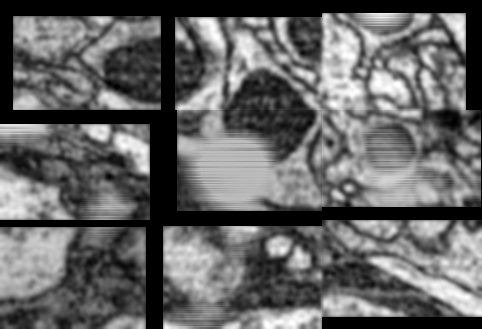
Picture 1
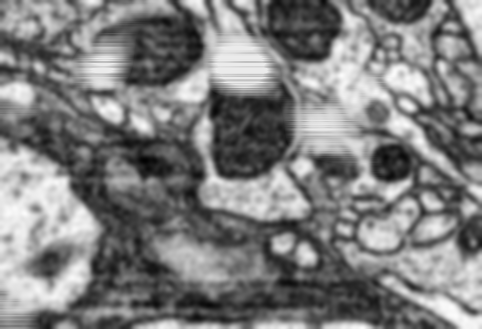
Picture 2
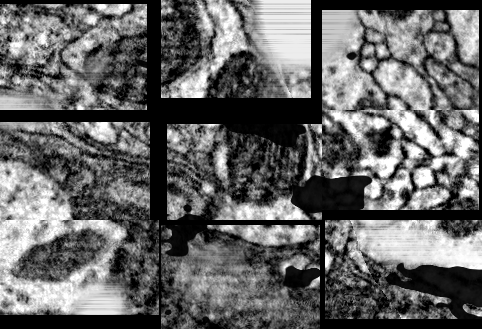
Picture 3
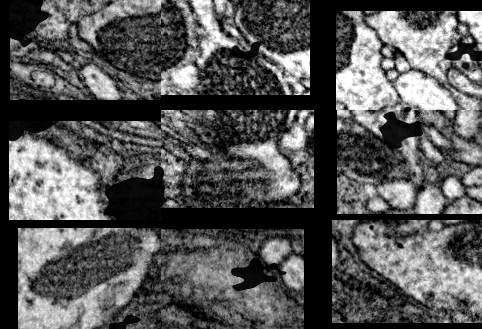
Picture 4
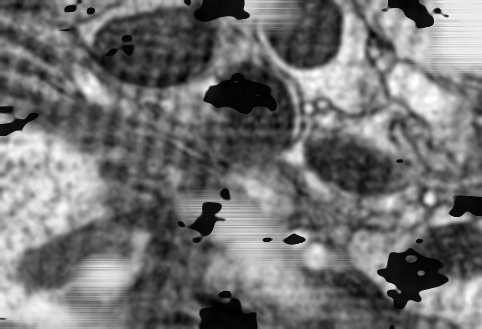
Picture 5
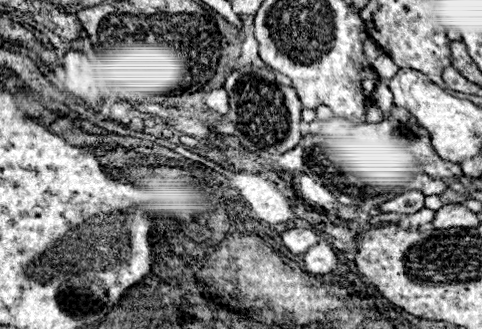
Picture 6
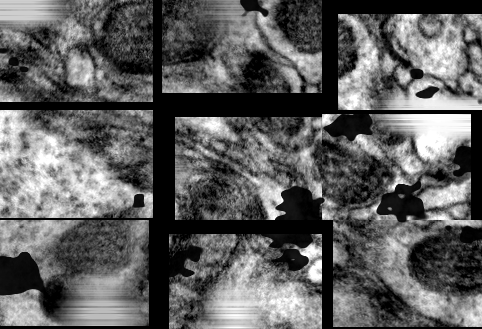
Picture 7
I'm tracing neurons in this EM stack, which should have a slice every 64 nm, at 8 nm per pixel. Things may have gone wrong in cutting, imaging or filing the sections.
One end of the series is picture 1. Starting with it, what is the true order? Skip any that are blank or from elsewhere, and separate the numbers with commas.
1, 2, 3, 4, 5, 6, 7

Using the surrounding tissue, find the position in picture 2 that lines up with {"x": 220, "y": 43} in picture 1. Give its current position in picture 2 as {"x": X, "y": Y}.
{"x": 210, "y": 27}

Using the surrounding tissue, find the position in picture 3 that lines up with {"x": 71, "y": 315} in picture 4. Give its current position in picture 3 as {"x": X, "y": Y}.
{"x": 54, "y": 300}

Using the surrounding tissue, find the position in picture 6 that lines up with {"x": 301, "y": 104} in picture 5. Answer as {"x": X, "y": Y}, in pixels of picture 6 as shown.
{"x": 301, "y": 111}

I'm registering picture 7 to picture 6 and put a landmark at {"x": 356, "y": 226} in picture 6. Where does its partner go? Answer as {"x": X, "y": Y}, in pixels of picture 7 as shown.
{"x": 360, "y": 225}

